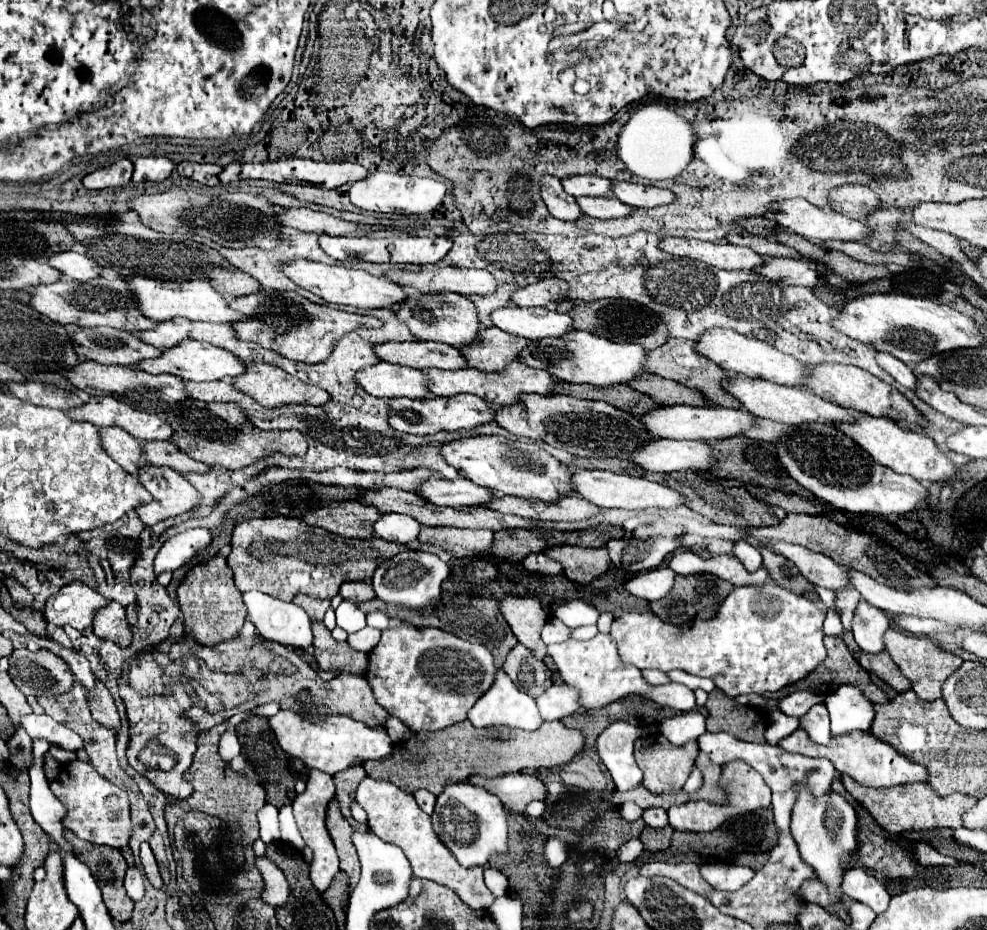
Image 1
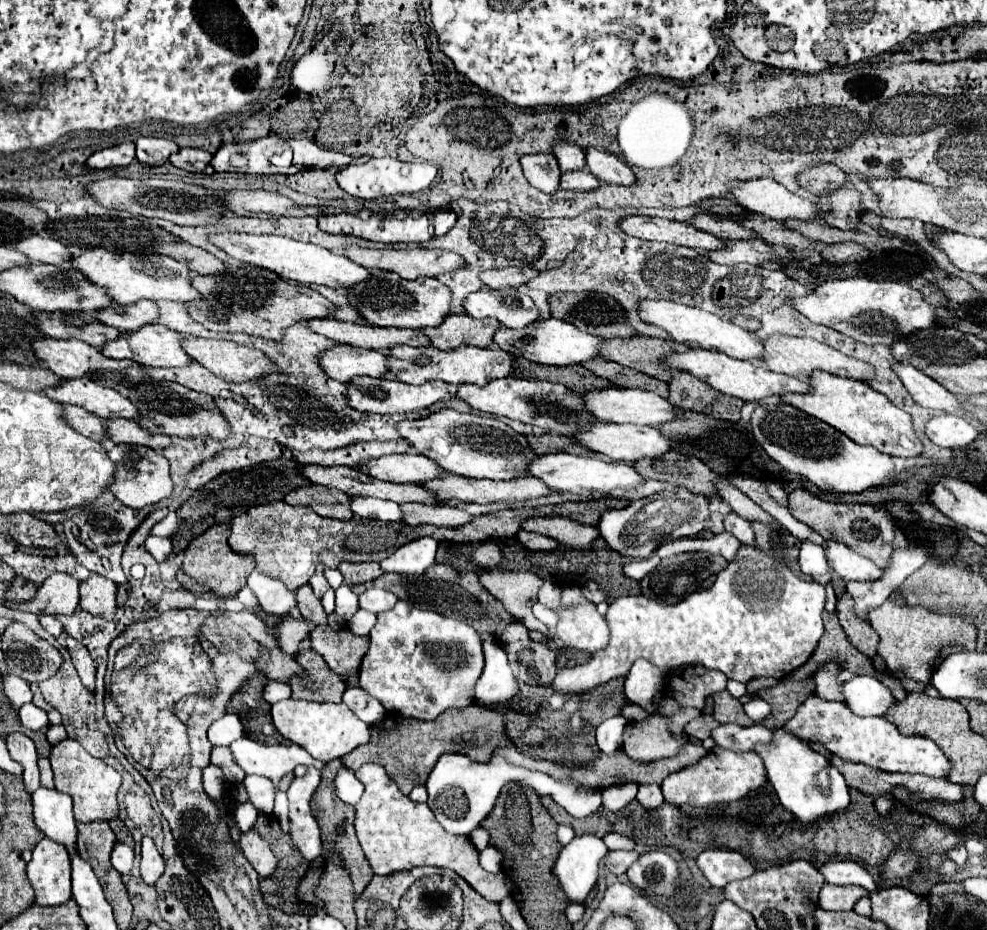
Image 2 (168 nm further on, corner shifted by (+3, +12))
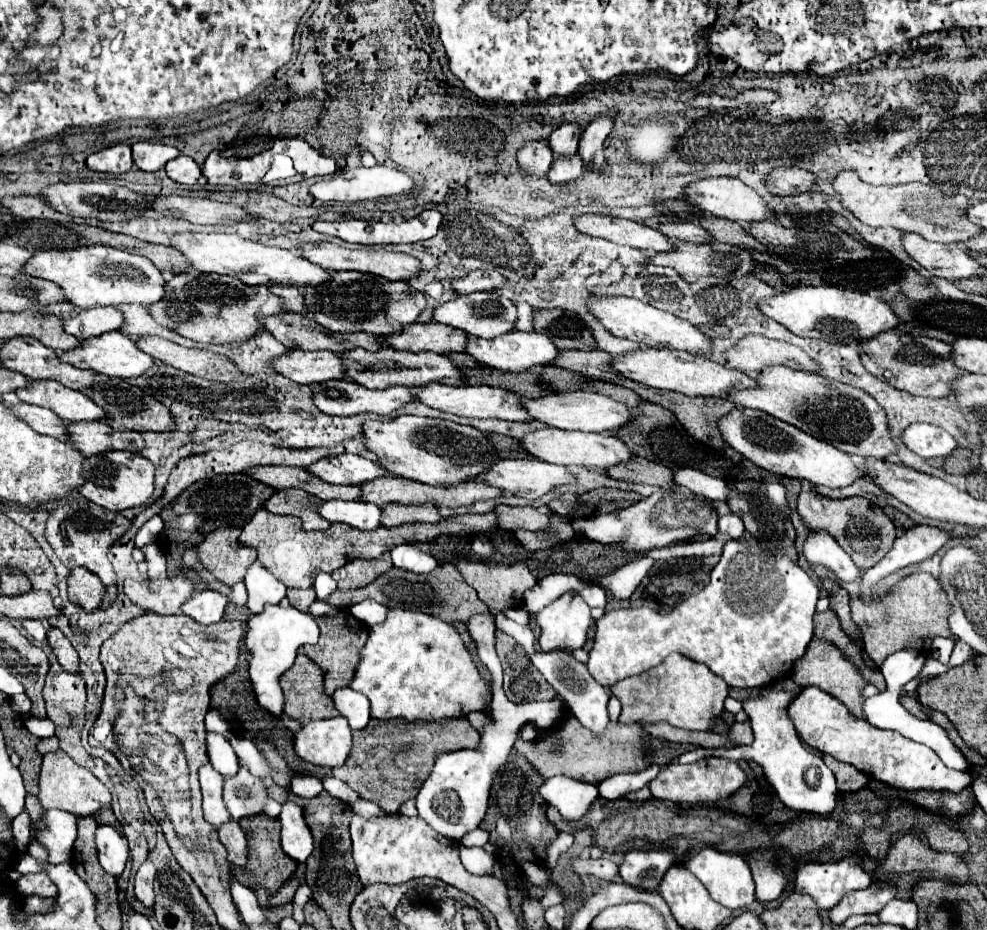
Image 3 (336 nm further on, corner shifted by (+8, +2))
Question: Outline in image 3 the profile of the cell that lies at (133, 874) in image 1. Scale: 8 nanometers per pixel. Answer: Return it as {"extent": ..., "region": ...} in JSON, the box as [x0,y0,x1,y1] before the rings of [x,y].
{"extent":[96,825,128,877],"region":[[[100,825],[96,831],[96,847],[100,865],[106,873],[120,877],[128,861],[128,841],[110,825]]]}

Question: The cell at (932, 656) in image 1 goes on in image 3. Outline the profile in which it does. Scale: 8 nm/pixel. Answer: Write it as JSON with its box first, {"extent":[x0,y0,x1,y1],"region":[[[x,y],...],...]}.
{"extent":[850,573,954,667],"region":[[[912,573],[910,577],[900,581],[900,585],[888,597],[882,597],[876,603],[860,603],[860,599],[852,599],[850,607],[854,623],[864,627],[864,651],[876,663],[876,667],[880,667],[888,655],[900,649],[914,649],[926,655],[932,647],[934,637],[954,639],[948,627],[948,615],[952,605],[940,583],[930,573]]]}

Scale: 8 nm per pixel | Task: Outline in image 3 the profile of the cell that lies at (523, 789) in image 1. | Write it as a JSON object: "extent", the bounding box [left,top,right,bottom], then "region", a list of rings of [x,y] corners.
{"extent":[514,717,652,785],"region":[[[570,717],[554,737],[532,743],[518,737],[514,741],[514,751],[524,755],[544,779],[550,779],[554,775],[564,775],[584,783],[598,785],[616,773],[638,773],[648,769],[652,763],[642,753],[646,737],[648,731],[640,725],[610,723],[606,735],[602,735],[602,739],[596,739],[596,735],[592,735],[586,727],[582,727],[576,717]]]}

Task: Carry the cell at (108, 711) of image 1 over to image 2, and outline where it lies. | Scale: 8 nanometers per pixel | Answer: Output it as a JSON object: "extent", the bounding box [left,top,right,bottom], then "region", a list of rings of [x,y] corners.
{"extent":[65,633,95,691],"region":[[[65,633],[65,639],[67,639],[69,655],[71,655],[71,659],[73,659],[73,665],[75,665],[77,673],[79,673],[83,685],[93,691],[93,689],[95,689],[95,665],[93,665],[93,659],[91,659],[87,647],[81,645],[79,641],[75,641],[75,639],[73,639],[71,635],[67,635],[67,633]]]}

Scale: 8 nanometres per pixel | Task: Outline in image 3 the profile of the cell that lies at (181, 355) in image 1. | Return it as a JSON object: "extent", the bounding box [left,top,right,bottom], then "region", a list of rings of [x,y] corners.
{"extent":[60,331,154,379],"region":[[[112,331],[108,335],[88,339],[88,341],[84,341],[84,347],[80,347],[80,351],[64,351],[64,353],[60,353],[60,359],[64,359],[66,363],[70,363],[78,369],[92,369],[96,373],[110,375],[110,377],[122,377],[122,379],[140,377],[150,367],[154,367],[154,357],[140,351],[136,341],[120,331]]]}

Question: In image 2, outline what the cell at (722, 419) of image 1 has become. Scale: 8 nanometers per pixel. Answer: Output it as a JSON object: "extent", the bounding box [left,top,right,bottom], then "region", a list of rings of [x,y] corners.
{"extent":[581,387,677,427],"region":[[[607,387],[607,389],[595,389],[585,395],[581,395],[585,401],[585,409],[605,423],[633,423],[633,425],[649,425],[657,427],[677,417],[677,409],[663,397],[651,391],[641,389],[619,389],[619,387]]]}

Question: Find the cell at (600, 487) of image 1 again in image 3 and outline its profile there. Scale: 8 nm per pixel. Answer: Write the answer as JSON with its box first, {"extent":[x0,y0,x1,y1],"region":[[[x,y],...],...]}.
{"extent":[480,459,578,499],"region":[[[500,459],[500,463],[496,463],[488,475],[480,475],[480,479],[524,499],[540,499],[552,489],[578,485],[576,475],[568,471],[568,467],[540,459]]]}

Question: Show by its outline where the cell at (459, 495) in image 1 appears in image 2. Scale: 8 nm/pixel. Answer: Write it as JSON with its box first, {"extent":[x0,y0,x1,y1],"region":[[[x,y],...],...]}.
{"extent":[359,453,447,485],"region":[[[415,453],[377,457],[373,461],[365,461],[365,465],[361,465],[359,469],[363,469],[375,479],[383,479],[391,483],[415,483],[415,485],[447,475],[439,465],[433,465],[431,459]]]}

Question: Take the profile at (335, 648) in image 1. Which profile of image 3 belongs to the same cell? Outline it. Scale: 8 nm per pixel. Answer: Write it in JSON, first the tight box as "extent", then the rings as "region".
{"extent":[288,589,316,613],"region":[[[288,589],[288,601],[292,607],[296,607],[298,611],[306,613],[310,609],[310,605],[316,601],[314,589]]]}

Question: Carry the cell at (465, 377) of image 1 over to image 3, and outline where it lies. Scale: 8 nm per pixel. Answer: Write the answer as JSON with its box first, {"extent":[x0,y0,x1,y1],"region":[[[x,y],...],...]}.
{"extent":[344,347,464,389],"region":[[[386,347],[384,351],[370,353],[364,349],[352,349],[344,355],[348,363],[348,377],[368,389],[388,389],[392,385],[406,385],[406,387],[424,387],[428,383],[444,383],[444,385],[462,385],[464,375],[462,371],[450,361],[446,355],[438,353],[410,353],[410,351],[396,351]]]}

